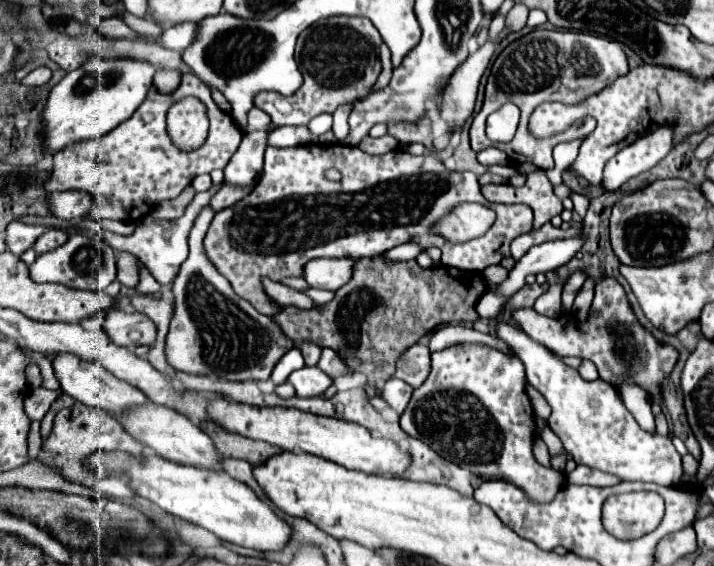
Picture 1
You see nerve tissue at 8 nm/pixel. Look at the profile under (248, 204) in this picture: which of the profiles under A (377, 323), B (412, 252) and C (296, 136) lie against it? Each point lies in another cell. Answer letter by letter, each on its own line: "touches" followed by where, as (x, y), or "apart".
A: touches (460, 269)
B: touches (406, 242)
C: touches (292, 146)

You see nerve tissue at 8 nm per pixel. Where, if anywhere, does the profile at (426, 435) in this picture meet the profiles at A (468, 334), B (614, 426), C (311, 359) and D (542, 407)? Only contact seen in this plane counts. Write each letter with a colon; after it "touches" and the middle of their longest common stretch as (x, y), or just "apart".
A: touches (473, 342)
B: touches (522, 363)
C: apart
D: touches (529, 400)

